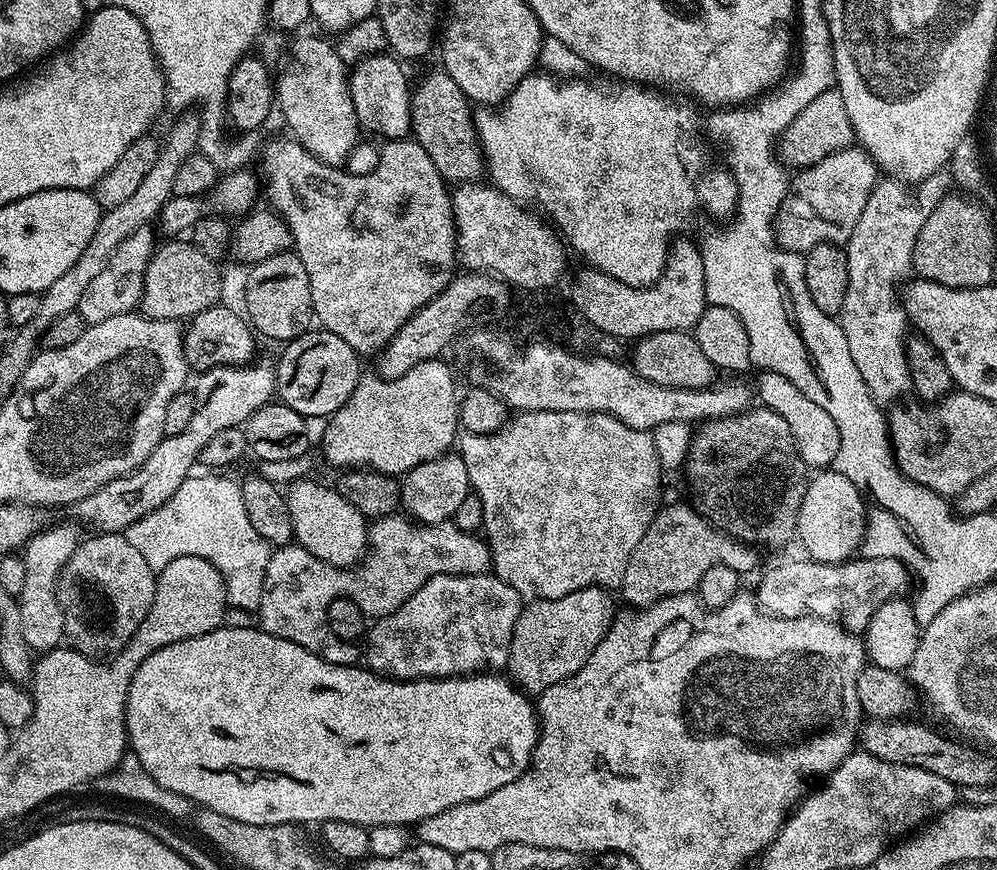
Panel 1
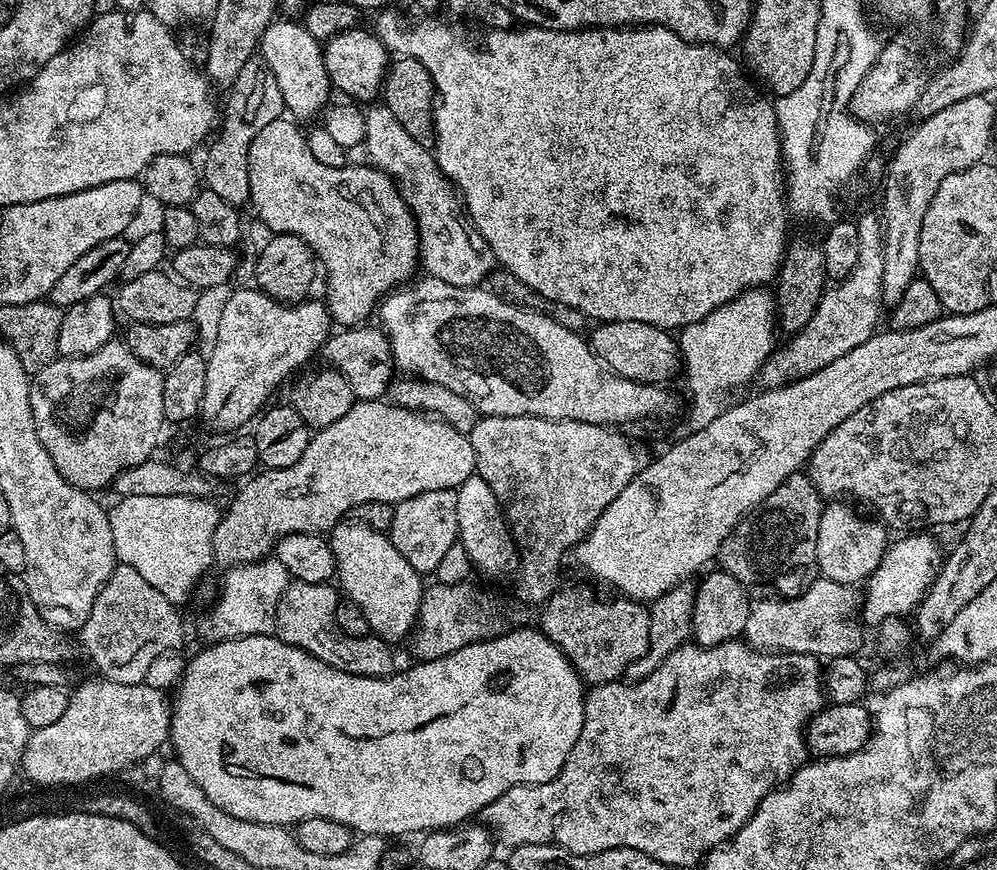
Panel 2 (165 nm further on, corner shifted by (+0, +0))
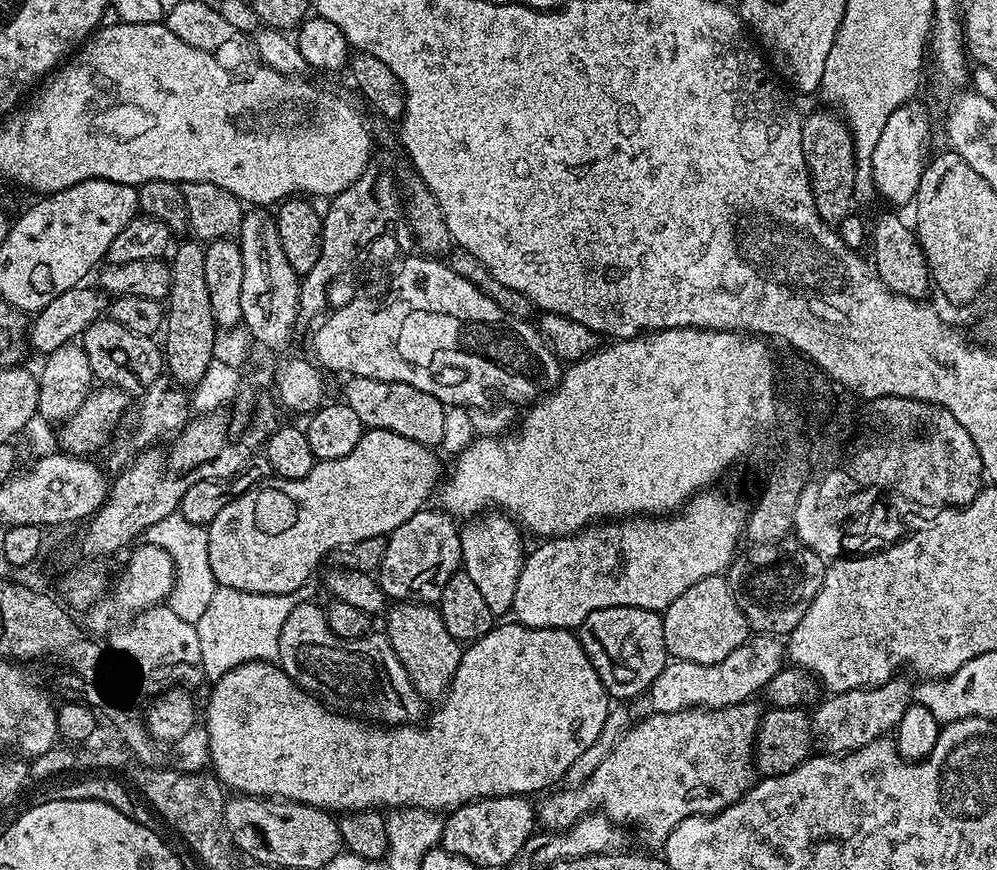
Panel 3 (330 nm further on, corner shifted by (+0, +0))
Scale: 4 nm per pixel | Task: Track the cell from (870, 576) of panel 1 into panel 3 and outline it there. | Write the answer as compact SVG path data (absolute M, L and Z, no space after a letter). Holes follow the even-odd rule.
M753 635L730 658L717 664L695 664L673 659L646 693L649 713L682 712L685 708L732 708L751 701L786 664L786 648L775 636Z

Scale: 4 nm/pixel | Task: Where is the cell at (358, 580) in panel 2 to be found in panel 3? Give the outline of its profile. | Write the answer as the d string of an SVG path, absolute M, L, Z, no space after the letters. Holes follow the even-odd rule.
M396 602L387 609L387 616L388 641L390 646L394 646L402 666L406 666L406 674L410 674L416 692L425 701L439 701L451 686L454 674L460 665L461 641L455 640L448 633L440 617L439 607L431 604Z

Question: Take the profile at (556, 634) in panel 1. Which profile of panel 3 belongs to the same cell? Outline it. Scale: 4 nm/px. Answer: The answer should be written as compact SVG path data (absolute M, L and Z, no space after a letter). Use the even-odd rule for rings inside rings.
M630 606L594 610L580 623L578 635L582 650L586 650L598 678L616 702L643 697L670 662L664 637L664 617L658 612Z

